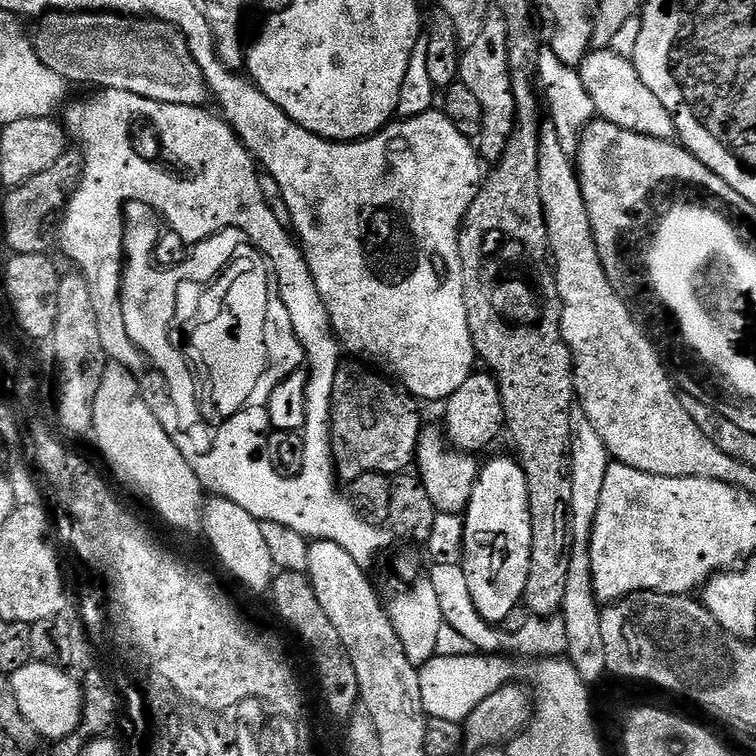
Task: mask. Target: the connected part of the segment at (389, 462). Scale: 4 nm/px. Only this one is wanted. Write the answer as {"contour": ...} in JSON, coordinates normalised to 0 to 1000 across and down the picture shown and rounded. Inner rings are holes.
{"contour":[[[456,480],[442,500],[439,517],[439,601],[442,623],[451,636],[464,638],[479,627],[503,624],[515,632],[538,626],[550,607],[550,591],[556,583],[558,560],[556,540],[550,525],[525,511],[517,501],[509,500],[491,485],[480,487],[480,480]]]}

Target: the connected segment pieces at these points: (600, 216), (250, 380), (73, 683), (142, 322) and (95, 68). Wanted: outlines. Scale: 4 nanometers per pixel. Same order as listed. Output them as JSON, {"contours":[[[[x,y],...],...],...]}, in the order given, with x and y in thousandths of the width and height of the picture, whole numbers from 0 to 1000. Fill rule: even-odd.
{"contours":[[[[790,156],[772,172],[767,183],[765,205],[759,216],[766,224],[770,262],[780,283],[783,307],[788,312],[788,324],[794,344],[811,372],[820,373],[825,365],[825,339],[820,335],[820,311],[831,296],[829,280],[841,280],[862,254],[873,247],[888,246],[896,237],[921,238],[925,243],[937,243],[943,254],[952,255],[974,274],[988,274],[984,265],[974,257],[971,246],[963,246],[956,231],[946,221],[938,220],[930,210],[893,184],[872,185],[854,177],[812,167],[804,159]]],[[[337,325],[327,331],[327,341],[329,347],[325,362],[320,362],[323,357],[317,357],[317,354],[304,357],[303,352],[304,368],[294,370],[296,389],[291,389],[294,392],[291,405],[278,405],[280,397],[275,397],[275,389],[267,381],[251,378],[251,376],[249,378],[238,376],[241,386],[243,386],[243,381],[251,381],[251,389],[246,389],[246,392],[251,392],[251,397],[246,397],[246,399],[254,402],[251,410],[243,410],[246,415],[241,415],[238,423],[243,429],[258,423],[262,426],[259,434],[257,431],[253,435],[251,458],[267,475],[282,505],[291,513],[291,548],[292,554],[296,556],[307,552],[315,537],[323,532],[323,526],[331,519],[331,513],[336,511],[336,505],[347,489],[347,479],[349,479],[349,418],[352,418],[349,349],[344,349],[344,333]]],[[[41,877],[29,881],[29,886],[15,890],[13,903],[19,915],[19,923],[24,926],[24,939],[45,960],[49,975],[63,978],[63,981],[82,979],[86,974],[94,972],[106,960],[106,948],[110,944],[110,918],[107,906],[94,894],[94,888],[73,884],[65,878]]],[[[183,259],[161,265],[159,280],[164,280],[167,291],[167,336],[172,337],[172,349],[168,349],[163,362],[161,415],[165,422],[167,439],[172,450],[185,462],[192,463],[209,484],[214,487],[214,495],[224,503],[229,525],[226,534],[235,541],[235,554],[241,562],[247,562],[257,549],[257,503],[251,497],[251,489],[246,484],[242,468],[230,460],[229,448],[214,434],[214,407],[225,410],[225,405],[217,402],[217,397],[201,397],[201,381],[222,381],[222,370],[217,365],[228,362],[204,362],[193,360],[196,354],[196,336],[206,329],[206,323],[213,308],[230,310],[228,304],[228,288],[217,286],[216,275],[200,270],[200,266],[185,265]]],[[[65,16],[49,32],[53,33],[48,37],[45,57],[53,81],[83,101],[91,112],[128,111],[126,115],[132,119],[167,119],[204,135],[235,140],[262,143],[276,136],[275,108],[251,66],[249,52],[218,26],[181,24],[151,16]]]]}

